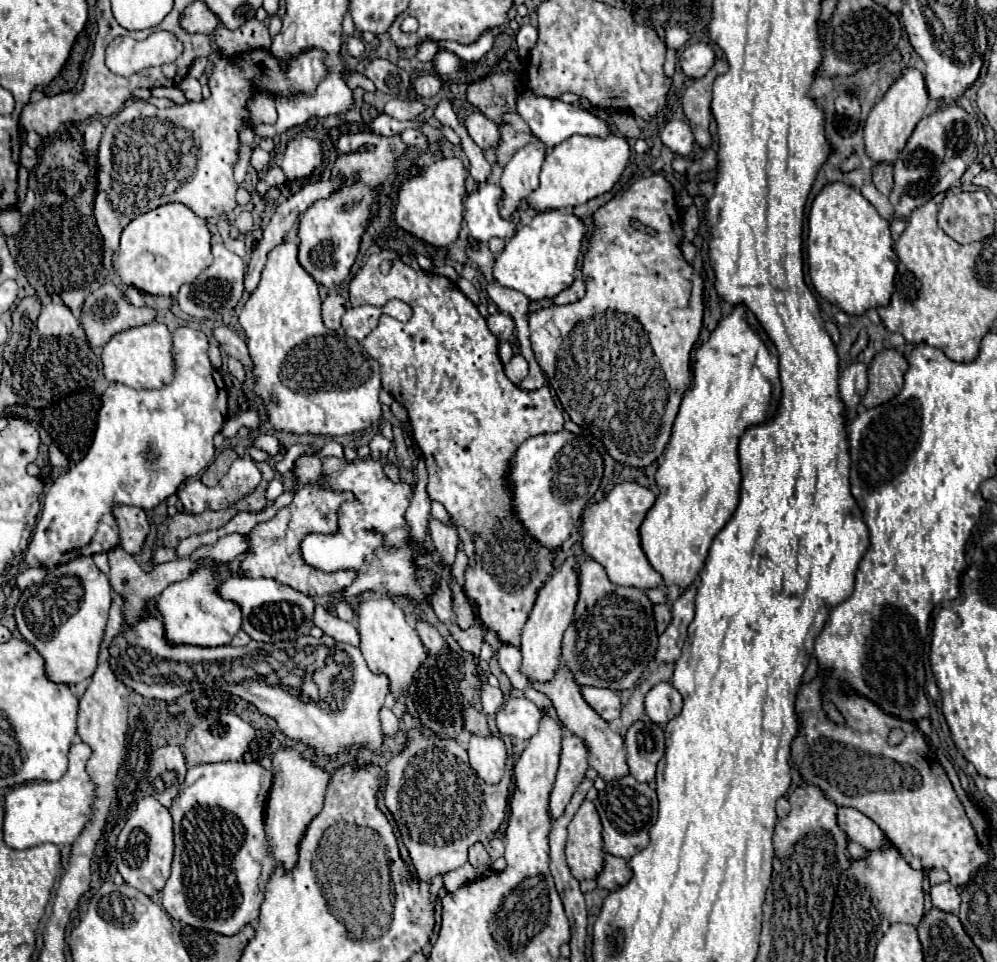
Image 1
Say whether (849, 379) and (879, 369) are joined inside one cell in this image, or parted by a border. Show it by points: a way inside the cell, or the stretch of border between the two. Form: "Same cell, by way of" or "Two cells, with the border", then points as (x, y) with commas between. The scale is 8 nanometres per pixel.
Two cells, with the border (861, 406), (861, 399), (863, 398), (863, 395), (865, 394), (868, 385), (868, 365)

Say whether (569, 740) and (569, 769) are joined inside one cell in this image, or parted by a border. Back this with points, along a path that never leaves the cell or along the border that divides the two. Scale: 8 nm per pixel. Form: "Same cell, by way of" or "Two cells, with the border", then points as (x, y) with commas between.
Same cell, by way of (565, 755)

